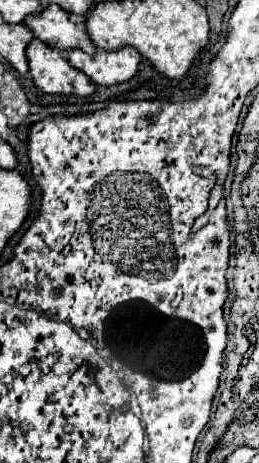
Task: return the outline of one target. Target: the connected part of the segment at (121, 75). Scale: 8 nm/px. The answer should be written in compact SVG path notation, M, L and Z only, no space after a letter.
M121 47L119 51L95 51L95 55L87 55L81 49L65 51L67 61L83 71L97 85L117 85L131 79L137 73L139 51L133 47Z

